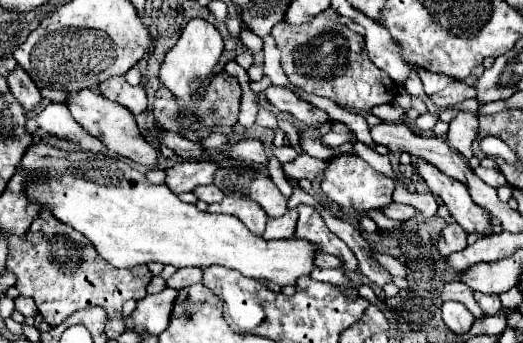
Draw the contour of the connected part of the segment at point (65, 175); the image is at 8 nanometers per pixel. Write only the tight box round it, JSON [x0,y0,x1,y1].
[18,139,316,287]

